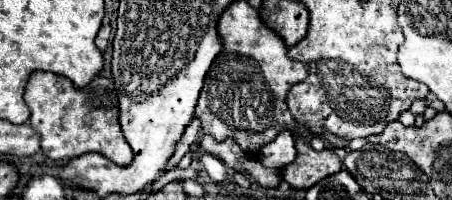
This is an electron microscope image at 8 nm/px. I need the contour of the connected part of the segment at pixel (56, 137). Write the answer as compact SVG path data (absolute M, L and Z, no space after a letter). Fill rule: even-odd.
M33 72L25 86L25 102L31 110L31 118L29 118L31 128L41 136L41 150L47 158L65 160L65 158L77 158L87 152L97 152L119 166L127 166L131 162L133 152L119 130L119 108L117 108L119 104L111 80L103 76L95 76L85 88L77 88L69 79L53 72Z

